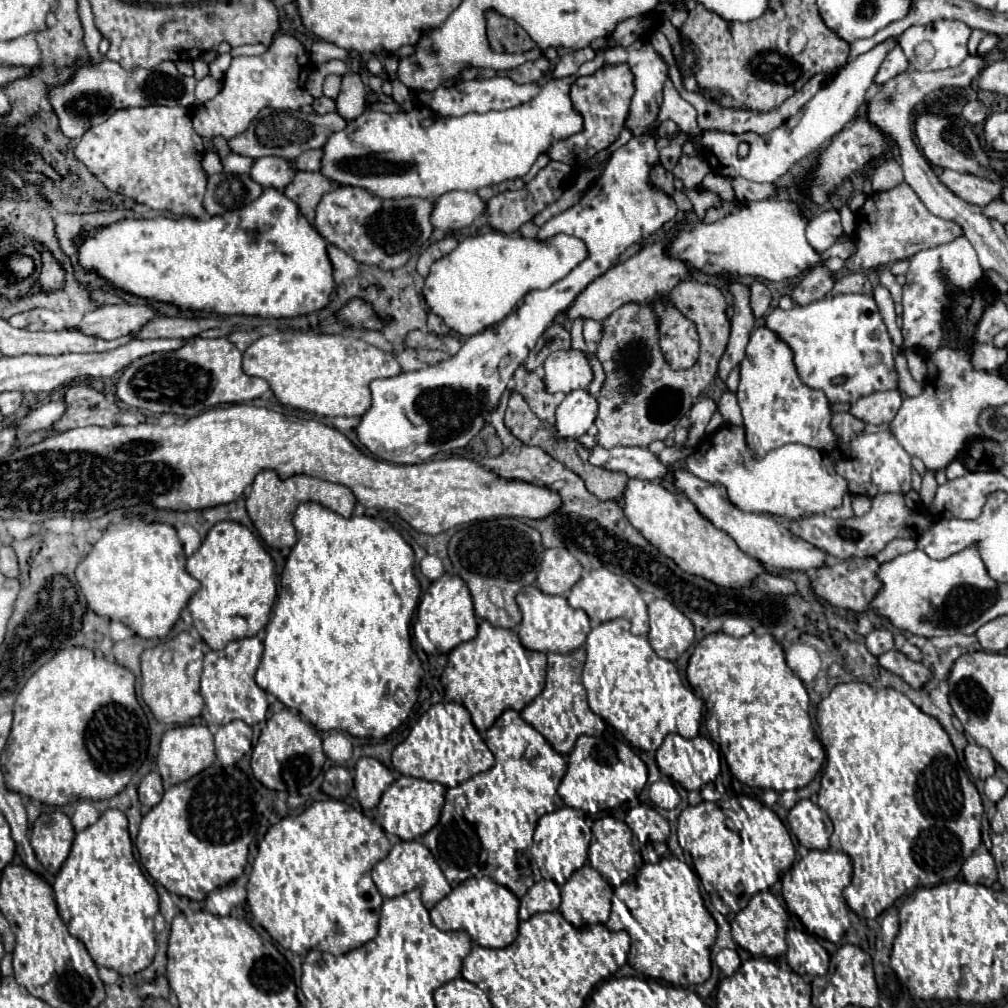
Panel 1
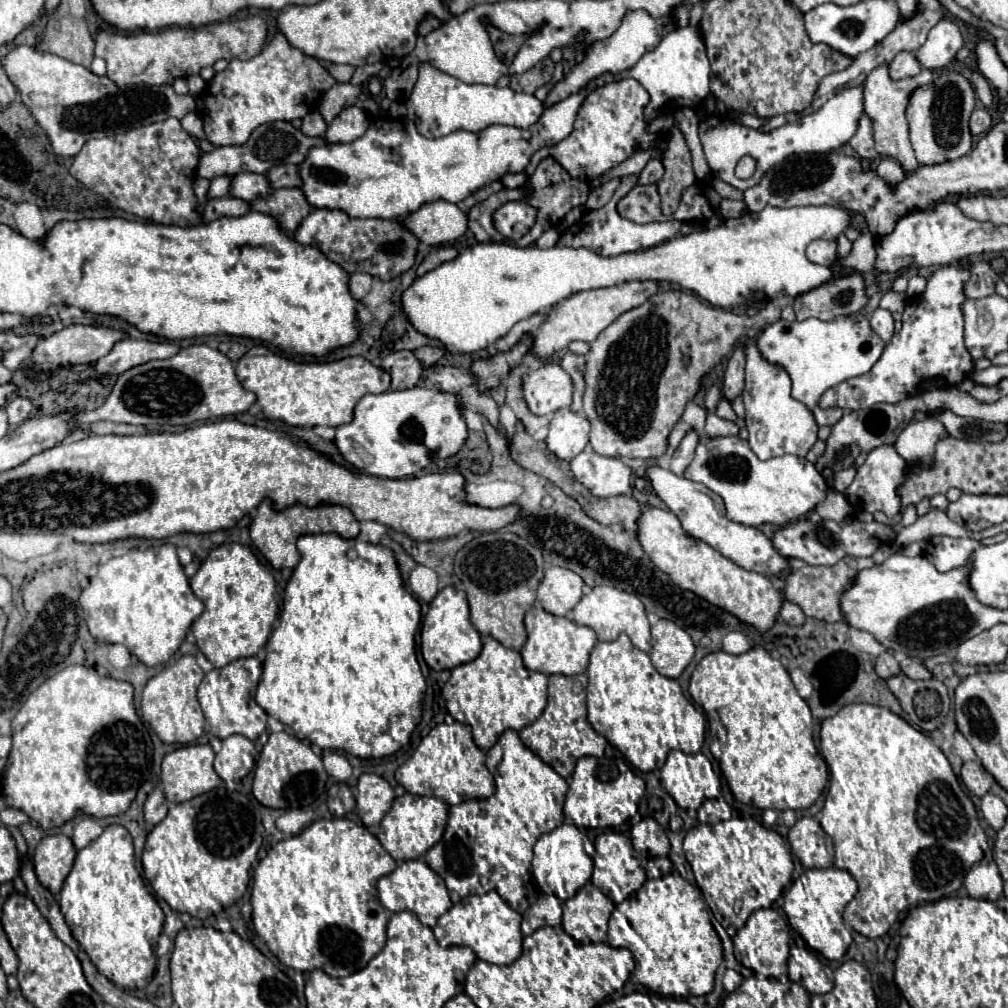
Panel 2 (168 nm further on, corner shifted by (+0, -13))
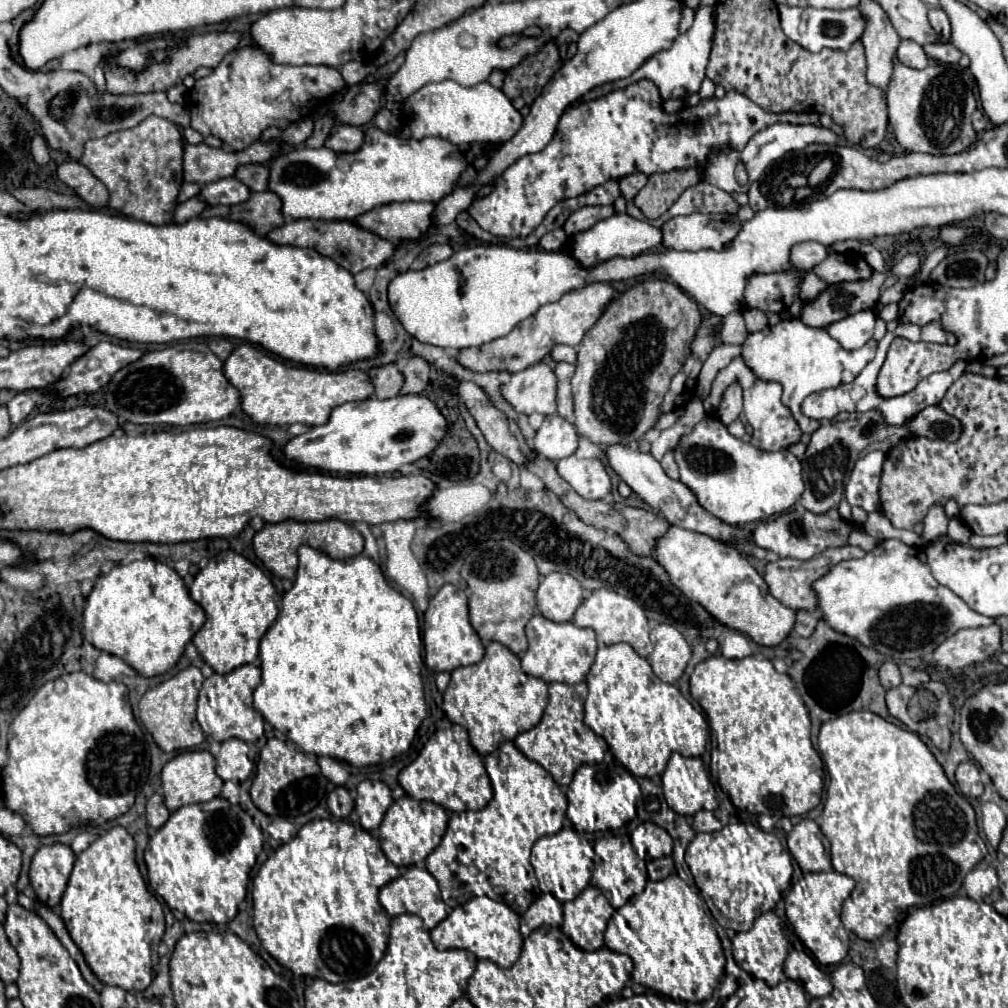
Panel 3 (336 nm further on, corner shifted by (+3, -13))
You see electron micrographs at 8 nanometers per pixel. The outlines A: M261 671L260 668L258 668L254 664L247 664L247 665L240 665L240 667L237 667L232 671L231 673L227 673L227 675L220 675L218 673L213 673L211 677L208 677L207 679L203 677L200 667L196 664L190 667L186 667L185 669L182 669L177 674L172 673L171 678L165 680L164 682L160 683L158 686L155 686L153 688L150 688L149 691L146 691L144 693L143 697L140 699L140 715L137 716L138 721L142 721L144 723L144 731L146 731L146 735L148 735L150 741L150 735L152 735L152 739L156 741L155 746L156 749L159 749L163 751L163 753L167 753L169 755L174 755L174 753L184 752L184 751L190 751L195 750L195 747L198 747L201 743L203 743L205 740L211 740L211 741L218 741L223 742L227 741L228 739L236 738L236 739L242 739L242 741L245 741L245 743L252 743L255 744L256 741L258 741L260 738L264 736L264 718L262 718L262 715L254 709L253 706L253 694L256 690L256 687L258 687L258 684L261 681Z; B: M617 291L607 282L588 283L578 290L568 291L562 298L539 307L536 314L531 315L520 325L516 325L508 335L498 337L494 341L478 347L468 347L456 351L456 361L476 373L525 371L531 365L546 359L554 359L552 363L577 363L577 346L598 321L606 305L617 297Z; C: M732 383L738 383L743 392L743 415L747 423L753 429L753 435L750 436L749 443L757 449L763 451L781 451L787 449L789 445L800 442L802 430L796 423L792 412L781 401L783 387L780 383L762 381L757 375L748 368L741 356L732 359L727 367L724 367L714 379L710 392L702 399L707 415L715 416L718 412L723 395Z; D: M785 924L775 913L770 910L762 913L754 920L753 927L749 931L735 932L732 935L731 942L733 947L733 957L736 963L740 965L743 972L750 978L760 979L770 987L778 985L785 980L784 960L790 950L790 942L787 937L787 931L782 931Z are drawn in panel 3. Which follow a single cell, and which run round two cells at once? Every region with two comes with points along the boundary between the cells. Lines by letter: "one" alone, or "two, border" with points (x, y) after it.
A: two, border (204, 678), (196, 699), (196, 720), (207, 739)
B: two, border (576, 348), (568, 344), (559, 343), (548, 353), (549, 356)
C: one
D: one

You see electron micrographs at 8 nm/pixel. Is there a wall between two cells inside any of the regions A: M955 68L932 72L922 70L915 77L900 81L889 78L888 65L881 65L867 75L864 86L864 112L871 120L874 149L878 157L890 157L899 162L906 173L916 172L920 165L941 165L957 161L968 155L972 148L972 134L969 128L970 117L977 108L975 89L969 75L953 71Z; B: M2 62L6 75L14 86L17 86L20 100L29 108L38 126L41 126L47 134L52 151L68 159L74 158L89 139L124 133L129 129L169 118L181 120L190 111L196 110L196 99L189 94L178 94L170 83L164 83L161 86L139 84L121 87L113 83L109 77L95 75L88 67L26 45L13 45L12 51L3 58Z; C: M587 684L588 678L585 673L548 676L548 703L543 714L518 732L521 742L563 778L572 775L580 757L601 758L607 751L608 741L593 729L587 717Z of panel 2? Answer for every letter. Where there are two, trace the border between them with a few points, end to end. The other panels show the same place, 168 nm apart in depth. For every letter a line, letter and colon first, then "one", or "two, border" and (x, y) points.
A: two, border (935, 73), (931, 83), (920, 86), (909, 97), (905, 108), (910, 145), (920, 164)
B: one
C: one

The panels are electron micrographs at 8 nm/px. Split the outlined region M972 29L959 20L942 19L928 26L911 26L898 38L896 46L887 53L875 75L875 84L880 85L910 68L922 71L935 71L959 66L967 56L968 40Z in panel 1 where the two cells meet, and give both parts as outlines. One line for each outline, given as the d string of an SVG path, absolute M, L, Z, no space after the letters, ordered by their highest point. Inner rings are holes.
M942 19L928 26L911 26L898 38L897 43L907 56L910 67L915 70L935 71L959 66L967 56L968 40L972 29L959 20Z
M896 43L896 46L883 59L883 63L881 63L877 75L875 75L874 82L877 85L883 84L910 68L910 62L907 56L903 53L903 49L899 46L899 43Z

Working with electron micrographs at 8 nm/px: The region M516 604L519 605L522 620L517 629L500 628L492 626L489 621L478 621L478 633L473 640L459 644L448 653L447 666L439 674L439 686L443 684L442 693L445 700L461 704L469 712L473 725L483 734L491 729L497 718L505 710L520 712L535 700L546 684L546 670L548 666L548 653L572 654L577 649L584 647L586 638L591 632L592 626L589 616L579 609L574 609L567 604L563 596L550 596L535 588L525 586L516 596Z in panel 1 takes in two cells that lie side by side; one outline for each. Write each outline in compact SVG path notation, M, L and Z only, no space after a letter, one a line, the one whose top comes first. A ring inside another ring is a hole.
M525 586L516 596L516 604L519 605L522 614L517 631L521 644L527 650L544 652L545 655L548 653L572 654L584 647L592 629L589 616L583 610L571 608L563 596L550 596L535 586Z
M480 619L477 636L469 642L463 642L456 646L448 653L448 656L449 663L441 670L443 676L441 674L438 676L439 686L441 684L445 686L445 691L442 688L445 700L461 704L467 709L473 725L481 734L491 729L493 723L505 710L512 709L521 713L521 710L525 709L545 689L548 658L544 652L527 650L521 644L517 629L492 626L489 621Z

